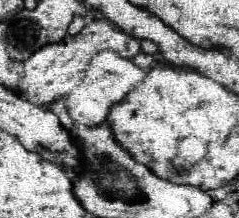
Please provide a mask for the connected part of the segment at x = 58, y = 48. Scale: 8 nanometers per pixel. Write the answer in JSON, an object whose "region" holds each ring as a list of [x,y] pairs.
{"region":[[[92,20],[78,36],[66,36],[64,40],[44,44],[34,54],[30,54],[24,62],[22,90],[24,90],[26,98],[36,106],[46,106],[58,98],[66,98],[82,82],[94,54],[98,54],[106,48],[112,48],[114,52],[118,52],[120,56],[130,58],[130,60],[142,52],[140,40],[124,34],[122,30],[116,30],[106,20]]]}

